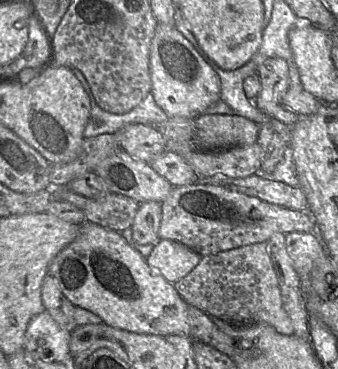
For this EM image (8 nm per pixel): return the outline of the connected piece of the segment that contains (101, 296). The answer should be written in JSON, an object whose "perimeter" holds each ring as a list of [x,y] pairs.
{"perimeter":[[[85,220],[79,225],[75,240],[51,261],[48,273],[56,279],[61,291],[72,304],[98,315],[107,325],[139,334],[163,337],[191,336],[188,303],[177,292],[175,286],[154,271],[147,264],[146,259],[133,249],[118,231]]]}

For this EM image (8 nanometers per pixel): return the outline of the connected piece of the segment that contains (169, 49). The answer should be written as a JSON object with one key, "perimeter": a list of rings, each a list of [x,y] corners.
{"perimeter":[[[158,23],[150,47],[151,94],[170,117],[195,119],[220,100],[221,83],[215,70],[175,26]]]}

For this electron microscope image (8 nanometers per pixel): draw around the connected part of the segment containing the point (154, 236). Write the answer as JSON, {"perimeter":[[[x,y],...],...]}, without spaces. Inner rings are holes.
{"perimeter":[[[148,201],[140,204],[132,225],[133,239],[141,245],[156,244],[160,240],[162,204]]]}

